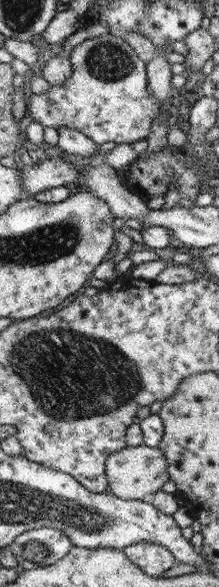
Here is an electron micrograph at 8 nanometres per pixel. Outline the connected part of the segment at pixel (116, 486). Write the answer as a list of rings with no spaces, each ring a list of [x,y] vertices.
[[[147,445],[124,446],[106,458],[105,473],[109,492],[126,501],[147,500],[169,481],[166,457],[157,447]]]

